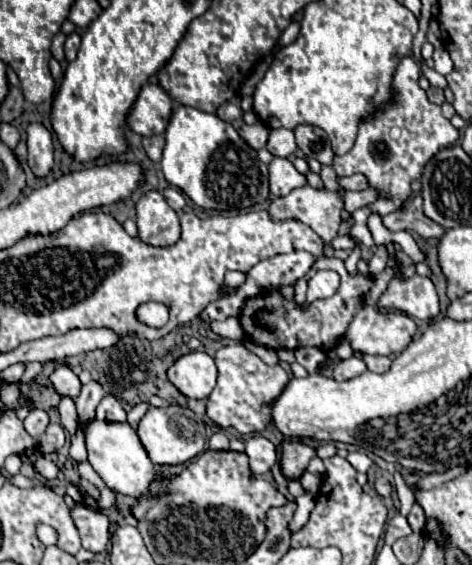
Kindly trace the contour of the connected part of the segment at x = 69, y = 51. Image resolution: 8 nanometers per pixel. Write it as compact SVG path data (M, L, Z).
M78 33L68 35L66 45L64 45L64 51L66 51L66 59L68 59L68 61L74 61L78 47L80 47L80 35L78 35Z

